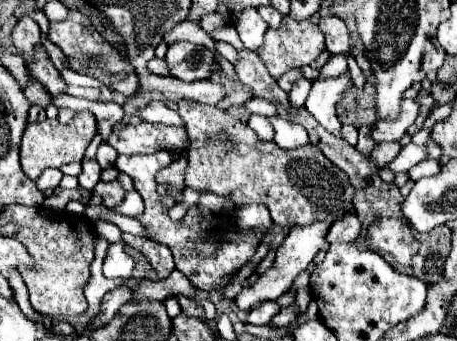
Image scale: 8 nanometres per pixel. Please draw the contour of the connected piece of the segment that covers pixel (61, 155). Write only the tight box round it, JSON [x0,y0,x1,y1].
[21,113,95,181]

